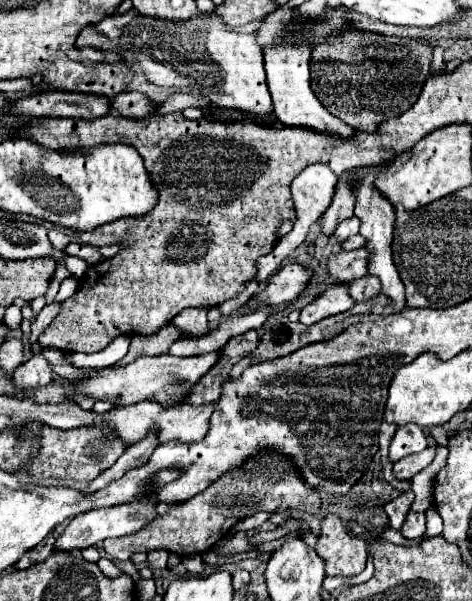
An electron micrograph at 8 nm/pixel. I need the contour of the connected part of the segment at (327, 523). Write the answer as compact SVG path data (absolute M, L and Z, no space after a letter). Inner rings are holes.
M328 514L320 522L320 558L326 564L326 576L356 576L364 570L368 550L366 540L348 534L342 520Z

